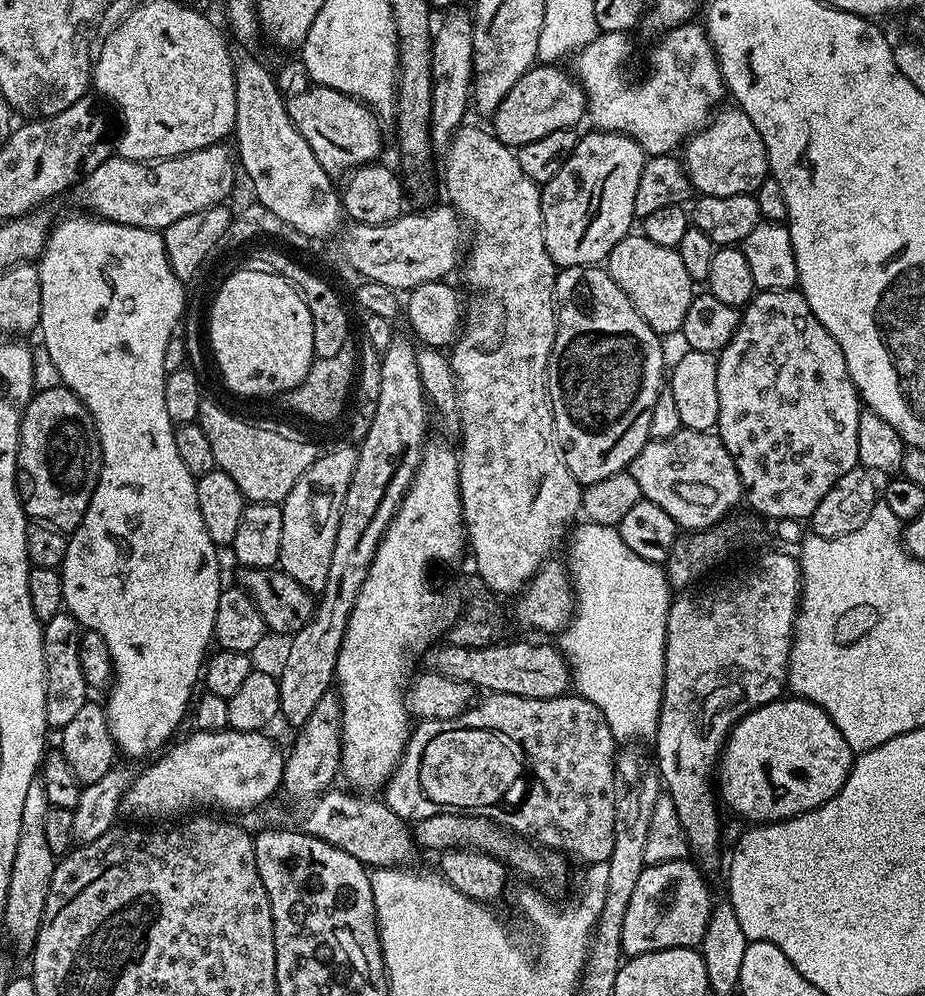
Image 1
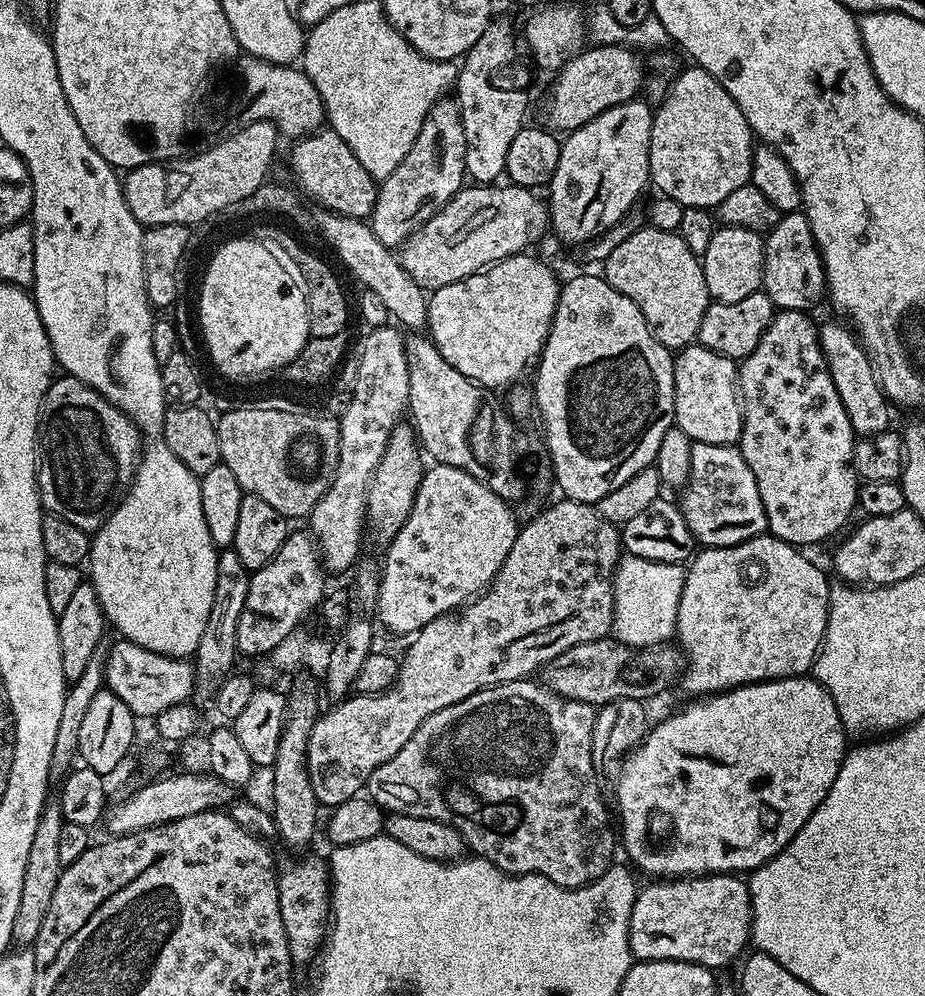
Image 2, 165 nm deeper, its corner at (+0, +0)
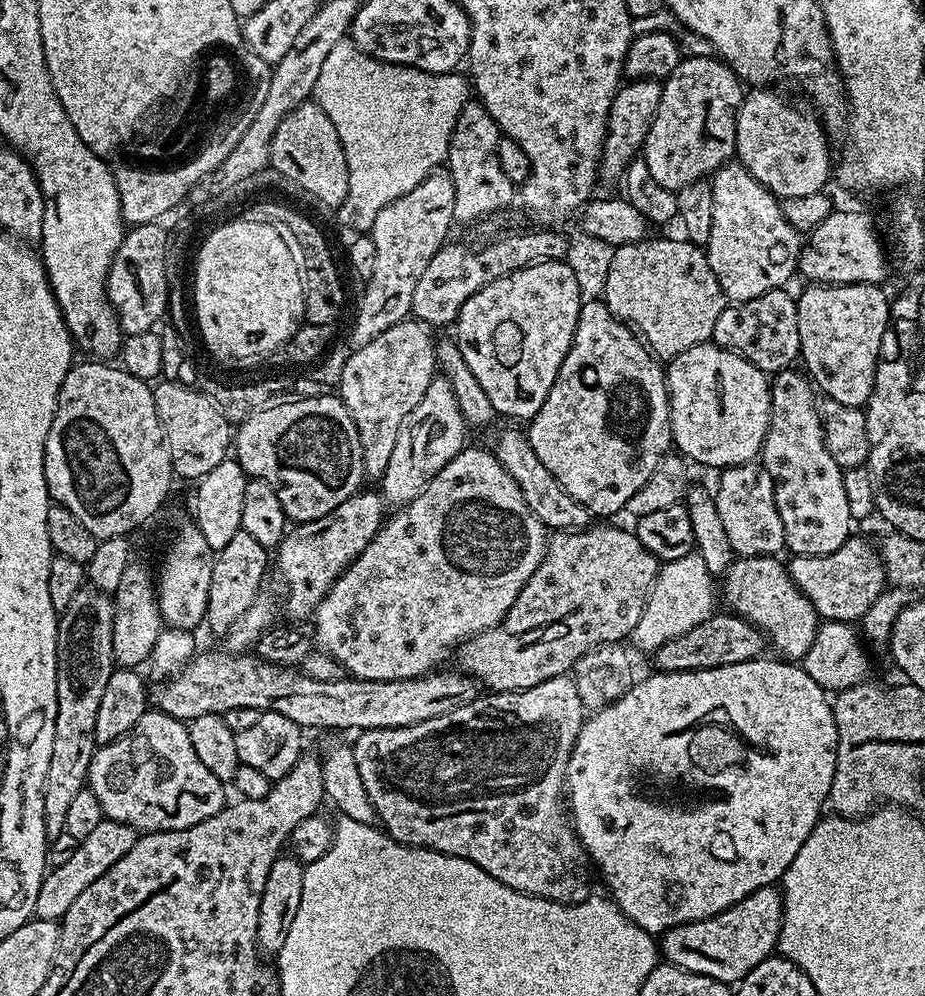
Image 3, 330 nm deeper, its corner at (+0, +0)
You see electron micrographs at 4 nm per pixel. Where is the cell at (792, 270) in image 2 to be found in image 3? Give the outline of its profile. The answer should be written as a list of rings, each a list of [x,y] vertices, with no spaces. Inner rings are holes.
[[[832,211],[826,222],[807,233],[800,250],[798,272],[812,284],[883,285],[888,264],[871,218],[864,212]]]

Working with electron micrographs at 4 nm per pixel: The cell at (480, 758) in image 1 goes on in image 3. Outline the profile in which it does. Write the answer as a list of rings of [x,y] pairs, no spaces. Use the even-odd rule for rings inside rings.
[[[565,674],[521,692],[477,695],[470,703],[426,722],[361,731],[352,753],[383,831],[397,842],[466,858],[519,892],[577,904],[594,892],[593,865],[566,811],[568,763],[585,719],[578,686]]]

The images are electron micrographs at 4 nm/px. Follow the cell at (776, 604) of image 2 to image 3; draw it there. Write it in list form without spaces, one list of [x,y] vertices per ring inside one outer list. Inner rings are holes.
[[[741,556],[733,559],[732,565],[722,576],[724,582],[724,592],[722,588],[722,600],[729,604],[731,611],[737,616],[742,616],[751,624],[756,625],[757,629],[777,648],[781,657],[787,658],[792,662],[800,662],[810,646],[815,642],[816,631],[819,630],[822,620],[816,615],[814,606],[802,590],[790,578],[785,561],[776,556]]]

